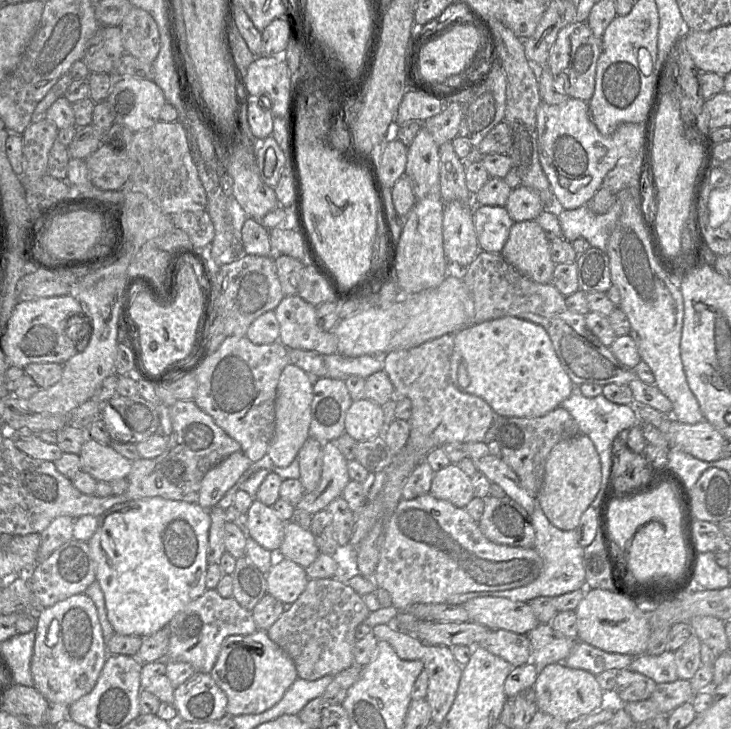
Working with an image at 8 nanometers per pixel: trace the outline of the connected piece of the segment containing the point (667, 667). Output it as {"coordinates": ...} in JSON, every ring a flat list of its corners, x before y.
{"coordinates":[[664,651,659,655,642,654,634,657,629,670,643,674,657,684,672,683,678,680,673,651]]}

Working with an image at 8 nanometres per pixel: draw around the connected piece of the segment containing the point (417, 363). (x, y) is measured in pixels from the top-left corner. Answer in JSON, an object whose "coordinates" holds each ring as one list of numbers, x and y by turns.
{"coordinates":[[445,334,382,357,382,370,389,376,396,396,407,397,412,403,410,435,406,444,427,448,427,452,452,442,483,442,493,423,494,411,484,399,462,392,454,385,450,375,453,348,454,334]]}

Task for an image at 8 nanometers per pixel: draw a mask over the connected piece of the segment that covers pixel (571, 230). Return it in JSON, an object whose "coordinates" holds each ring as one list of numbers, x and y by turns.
{"coordinates":[[619,200,603,214,594,213,586,205,566,210,551,205,545,210,557,215,563,236,569,242,579,237,585,238,592,247,606,252,608,238,621,214,622,204]]}

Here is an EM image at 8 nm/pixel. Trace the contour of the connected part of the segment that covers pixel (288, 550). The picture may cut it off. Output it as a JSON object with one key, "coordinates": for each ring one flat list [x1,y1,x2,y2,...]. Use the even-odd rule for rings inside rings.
{"coordinates":[[285,522,284,538,279,548,284,558,306,568,315,561,320,551,310,529,304,529,295,522]]}

